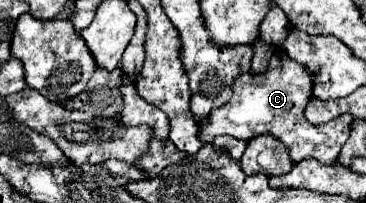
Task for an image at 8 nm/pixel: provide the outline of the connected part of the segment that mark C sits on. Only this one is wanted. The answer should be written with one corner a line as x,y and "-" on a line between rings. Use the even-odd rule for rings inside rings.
278,49
268,65
268,71
260,77
252,77
250,73
240,75
234,81
234,95
232,99
222,105
220,109
214,109
208,117
208,121
202,125
200,139
204,143
212,143
216,135
232,135
244,141
250,141
254,135
274,135
278,141
282,141
288,147
290,159
294,163
306,159
306,157
316,157
324,165
332,165
342,149
342,145
348,139
350,115
340,115
328,123
322,125
312,125
306,121
302,115
302,97
304,97
304,87
310,89
314,85
314,75
300,65
298,61
290,59
286,51

